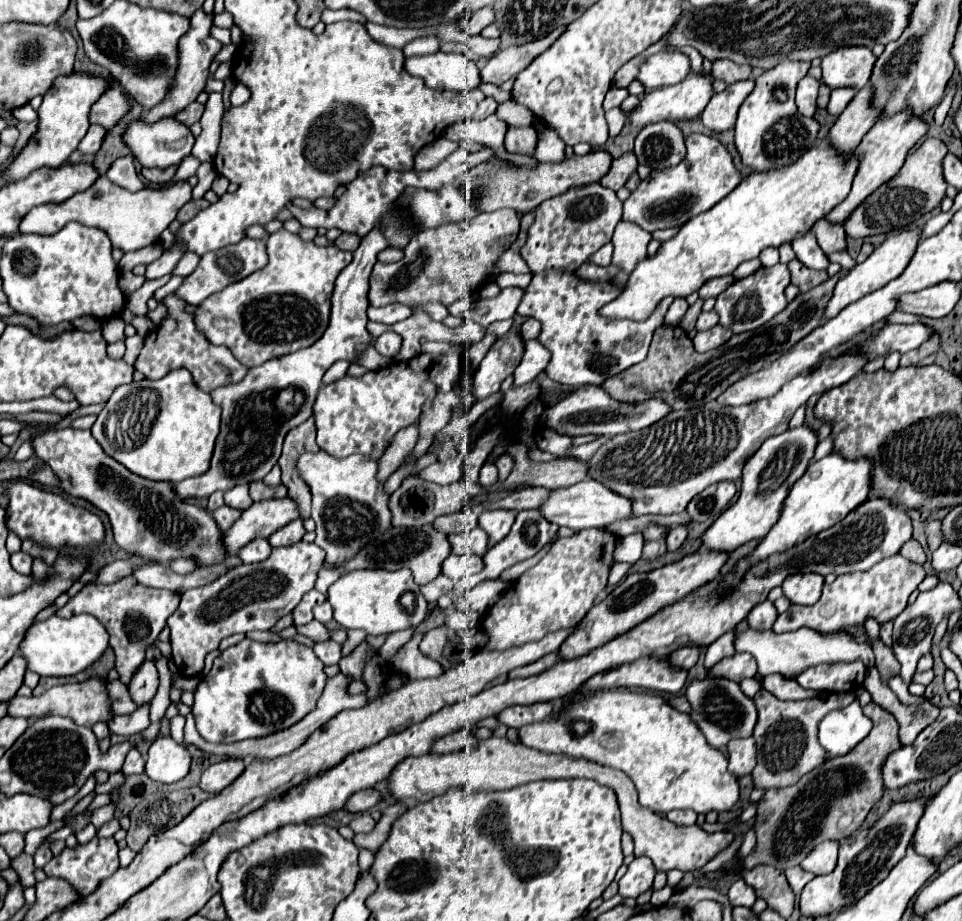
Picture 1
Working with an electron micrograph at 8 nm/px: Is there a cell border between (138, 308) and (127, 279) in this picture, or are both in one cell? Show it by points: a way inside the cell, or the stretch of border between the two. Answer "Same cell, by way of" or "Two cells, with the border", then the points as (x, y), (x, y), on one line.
Two cells, with the border (125, 297), (128, 297), (129, 295), (132, 295), (132, 292), (139, 290), (145, 281)

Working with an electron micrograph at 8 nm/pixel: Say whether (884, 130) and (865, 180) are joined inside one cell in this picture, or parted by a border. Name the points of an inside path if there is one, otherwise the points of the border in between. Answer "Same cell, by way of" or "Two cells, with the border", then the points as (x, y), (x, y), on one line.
Same cell, by way of (874, 156)

